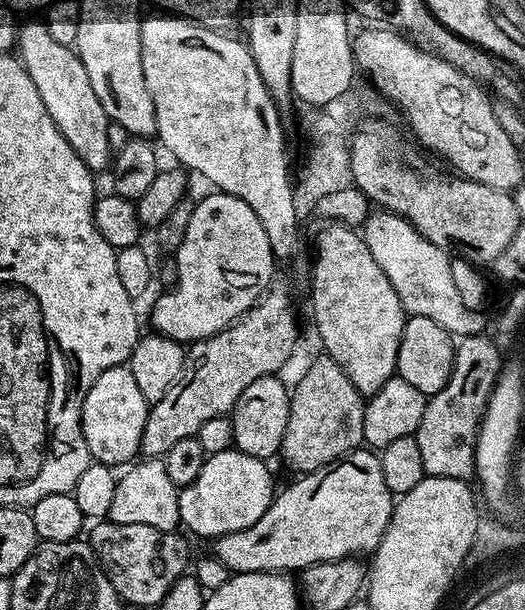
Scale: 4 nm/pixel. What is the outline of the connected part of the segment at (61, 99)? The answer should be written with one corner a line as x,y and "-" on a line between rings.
46,22
27,23
17,31
17,55
23,68
29,73
33,85
37,85
37,93
41,93
41,101
53,117
53,125
61,129
61,137
73,145
73,153
85,161
92,173
100,173
112,166
113,150
109,145
108,119
105,109
101,109
101,101
97,101
97,93
93,93
93,85
89,81
89,73
85,73
85,65
80,61
72,48
60,45
51,36

